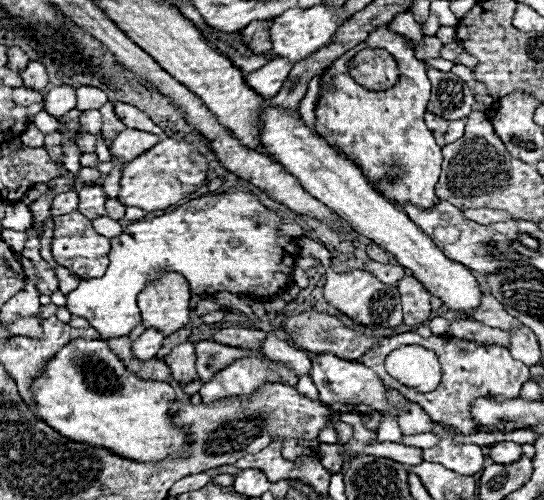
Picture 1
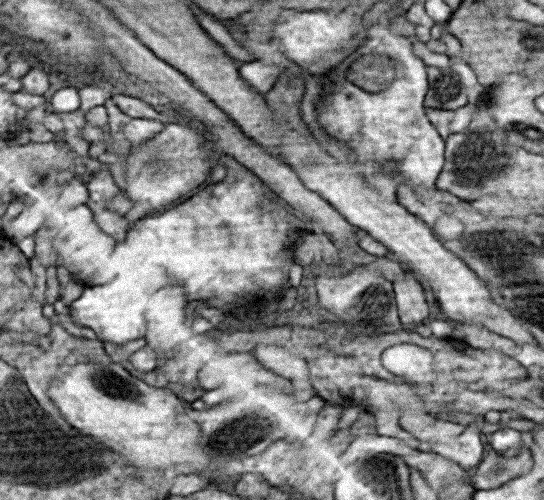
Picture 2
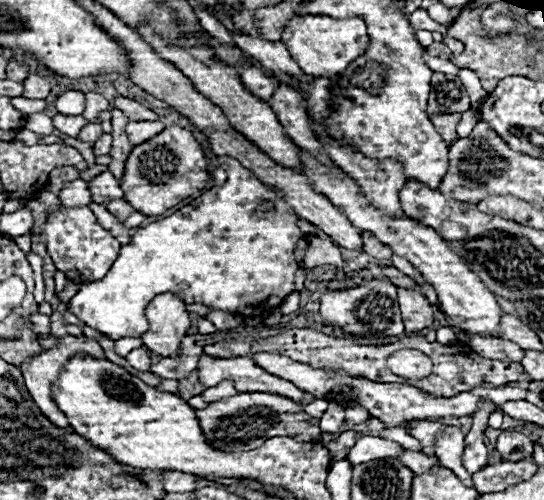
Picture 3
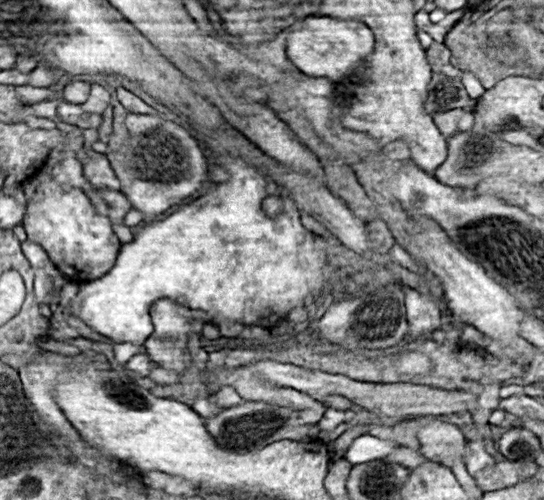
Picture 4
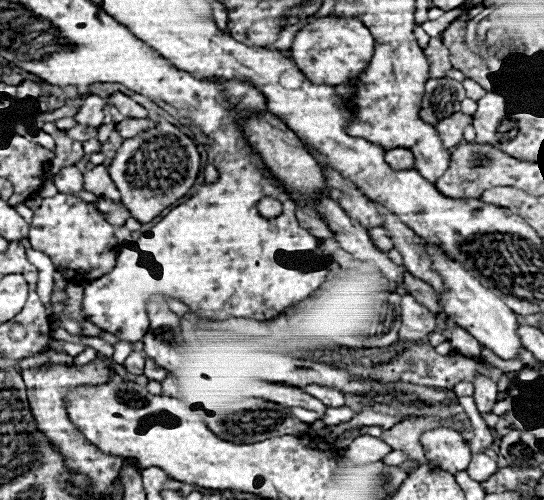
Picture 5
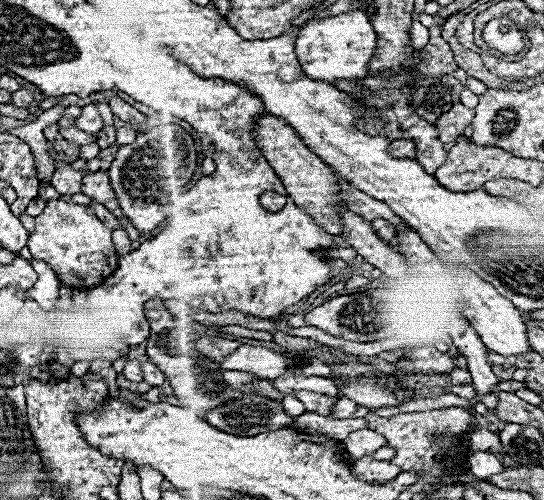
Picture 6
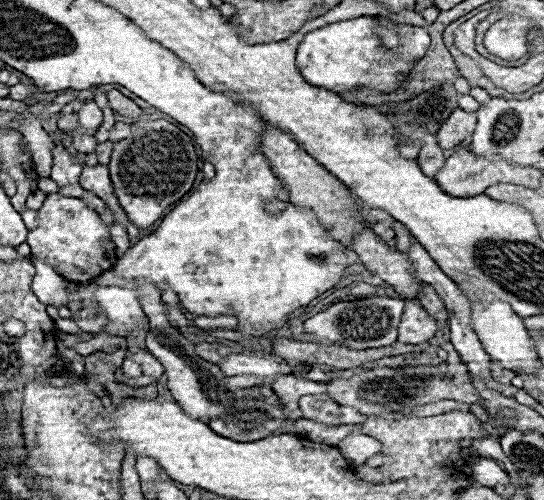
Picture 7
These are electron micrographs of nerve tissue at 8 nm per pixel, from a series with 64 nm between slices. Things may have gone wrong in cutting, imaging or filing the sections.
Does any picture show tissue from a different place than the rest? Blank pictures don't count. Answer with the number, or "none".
none

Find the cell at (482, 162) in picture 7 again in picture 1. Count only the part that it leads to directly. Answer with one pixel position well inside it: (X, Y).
(477, 174)

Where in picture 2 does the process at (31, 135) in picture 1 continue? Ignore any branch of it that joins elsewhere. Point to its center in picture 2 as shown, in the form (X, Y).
(40, 135)

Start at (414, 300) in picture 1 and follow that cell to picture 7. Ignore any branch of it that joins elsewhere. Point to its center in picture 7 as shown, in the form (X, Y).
(416, 327)

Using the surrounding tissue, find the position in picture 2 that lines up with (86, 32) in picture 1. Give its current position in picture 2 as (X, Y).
(85, 35)

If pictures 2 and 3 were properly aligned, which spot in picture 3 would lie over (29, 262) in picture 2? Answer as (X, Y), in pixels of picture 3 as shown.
(26, 259)

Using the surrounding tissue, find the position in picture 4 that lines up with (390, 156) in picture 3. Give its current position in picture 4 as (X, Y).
(389, 147)

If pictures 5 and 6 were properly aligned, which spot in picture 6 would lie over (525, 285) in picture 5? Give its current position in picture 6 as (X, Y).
(524, 279)

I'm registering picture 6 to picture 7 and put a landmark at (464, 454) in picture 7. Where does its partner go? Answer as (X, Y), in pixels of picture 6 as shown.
(463, 448)

